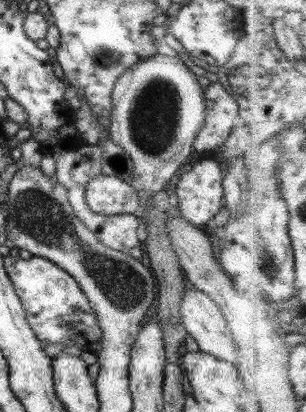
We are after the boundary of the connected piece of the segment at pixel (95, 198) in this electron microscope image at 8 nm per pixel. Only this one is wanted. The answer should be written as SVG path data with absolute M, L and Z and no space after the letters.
M100 174L90 180L90 183L86 183L85 192L86 204L95 214L142 215L138 193L120 178Z

